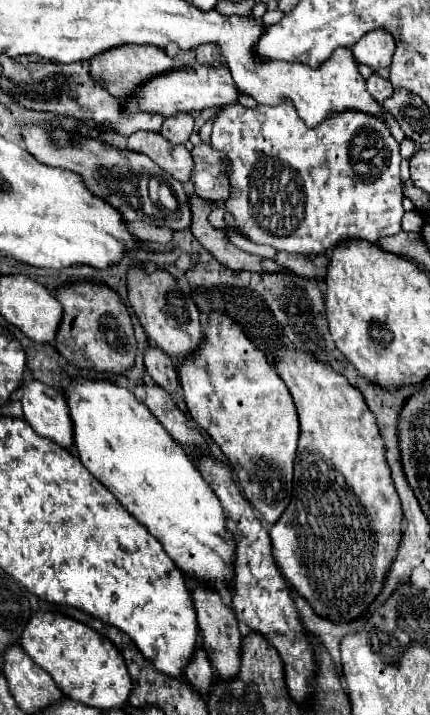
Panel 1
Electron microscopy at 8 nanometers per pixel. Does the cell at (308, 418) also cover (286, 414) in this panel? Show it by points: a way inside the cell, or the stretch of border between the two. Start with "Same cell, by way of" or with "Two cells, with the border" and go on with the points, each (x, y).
Two cells, with the border (292, 496), (294, 490), (294, 461), (300, 436), (299, 419), (291, 393), (283, 379), (277, 374), (274, 366)

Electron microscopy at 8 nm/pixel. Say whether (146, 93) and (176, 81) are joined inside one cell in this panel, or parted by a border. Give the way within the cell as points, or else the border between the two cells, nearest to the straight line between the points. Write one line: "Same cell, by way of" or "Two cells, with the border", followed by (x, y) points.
Same cell, by way of (162, 96)

